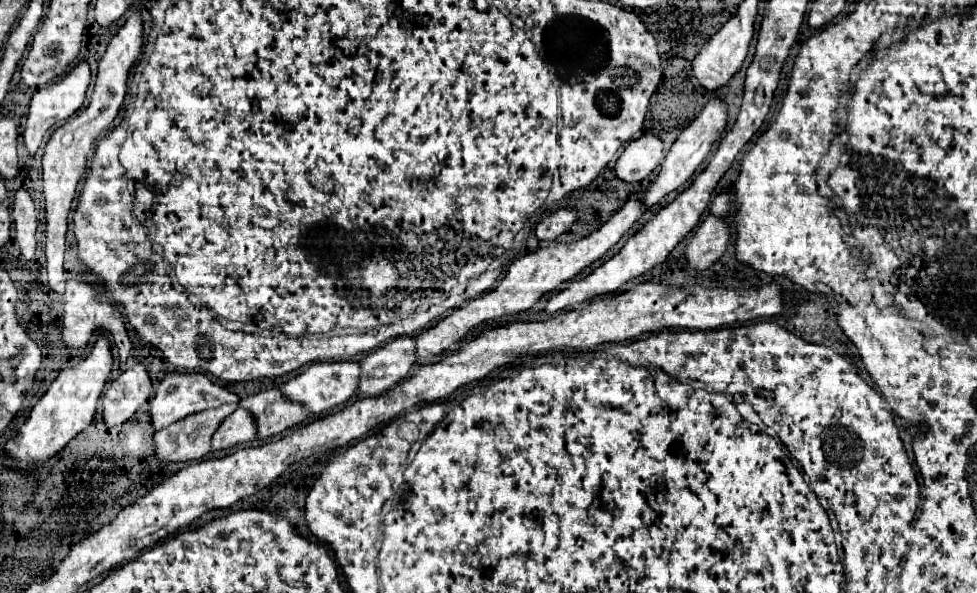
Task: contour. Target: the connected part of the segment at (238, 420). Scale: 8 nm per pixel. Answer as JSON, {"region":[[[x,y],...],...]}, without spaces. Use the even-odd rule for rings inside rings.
{"region":[[[236,409],[222,421],[222,425],[212,435],[212,451],[232,449],[242,443],[250,443],[254,437],[256,437],[254,419],[244,409]]]}

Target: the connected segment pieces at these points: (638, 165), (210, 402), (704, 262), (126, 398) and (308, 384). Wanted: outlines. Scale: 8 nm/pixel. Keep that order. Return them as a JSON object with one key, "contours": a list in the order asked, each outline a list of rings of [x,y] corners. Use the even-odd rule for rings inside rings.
{"contours":[[[[646,133],[632,141],[616,161],[616,177],[624,183],[646,179],[664,161],[664,145],[654,133]]],[[[170,373],[158,383],[158,389],[150,401],[150,423],[152,423],[154,431],[160,431],[192,413],[214,409],[214,407],[220,407],[226,403],[238,403],[238,395],[212,383],[206,375],[202,375],[202,373]]],[[[708,215],[694,231],[694,237],[690,239],[690,243],[686,245],[688,267],[694,271],[708,269],[716,259],[722,257],[728,243],[730,243],[728,225],[722,219]]],[[[136,363],[132,369],[120,373],[120,377],[108,387],[104,395],[104,405],[102,405],[104,425],[110,429],[132,419],[138,407],[144,401],[148,401],[150,391],[152,383],[142,363]]],[[[338,361],[338,363],[314,363],[302,375],[290,379],[282,385],[282,397],[294,403],[300,403],[302,409],[310,415],[326,413],[338,405],[344,405],[358,389],[360,369],[354,361]]]]}

